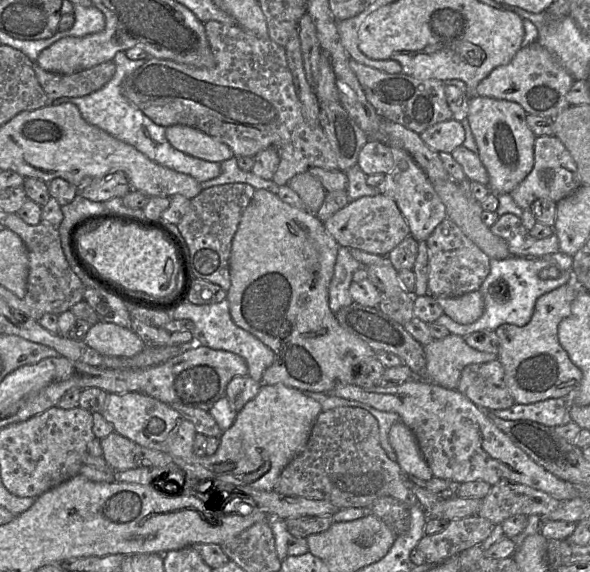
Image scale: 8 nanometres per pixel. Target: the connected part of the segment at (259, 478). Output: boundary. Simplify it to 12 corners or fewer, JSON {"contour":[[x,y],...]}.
{"contour":[[264,384],[193,452],[194,424],[136,392],[108,393],[115,432],[190,478],[270,491],[305,449],[321,404]]}

